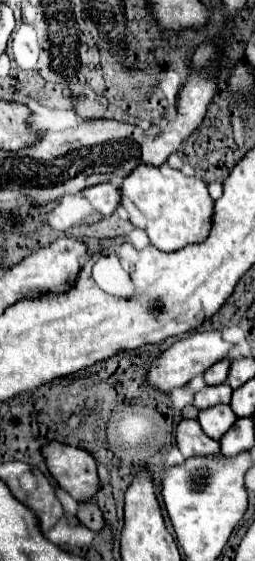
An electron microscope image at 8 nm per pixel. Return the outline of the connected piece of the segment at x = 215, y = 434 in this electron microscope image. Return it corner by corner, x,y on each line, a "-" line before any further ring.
215,405
211,409
199,411
199,423
201,423
203,431
215,441
219,441
231,429
231,425
235,421
237,421
237,417
229,405

